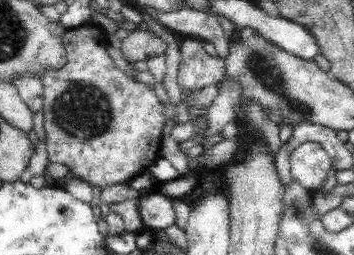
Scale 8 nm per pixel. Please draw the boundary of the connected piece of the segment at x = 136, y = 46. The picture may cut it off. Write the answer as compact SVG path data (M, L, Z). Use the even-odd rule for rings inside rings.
M135 30L127 38L122 40L120 47L122 57L133 64L134 62L148 61L153 56L165 53L165 44L153 36L149 31Z

